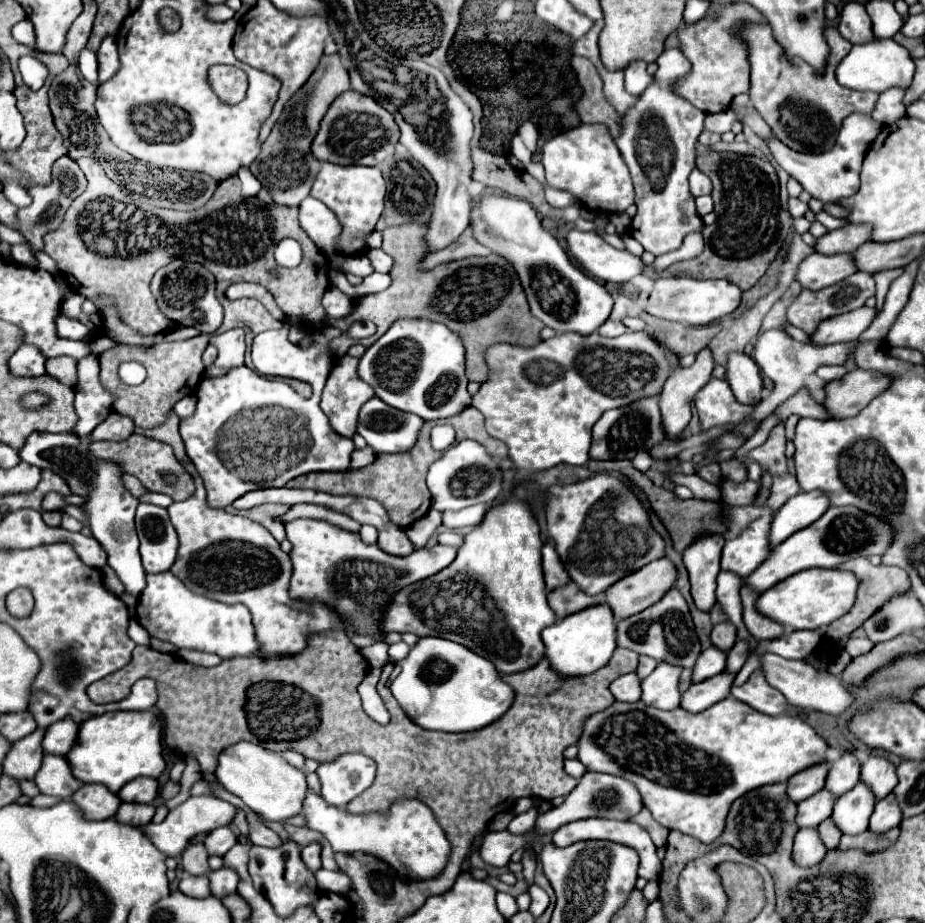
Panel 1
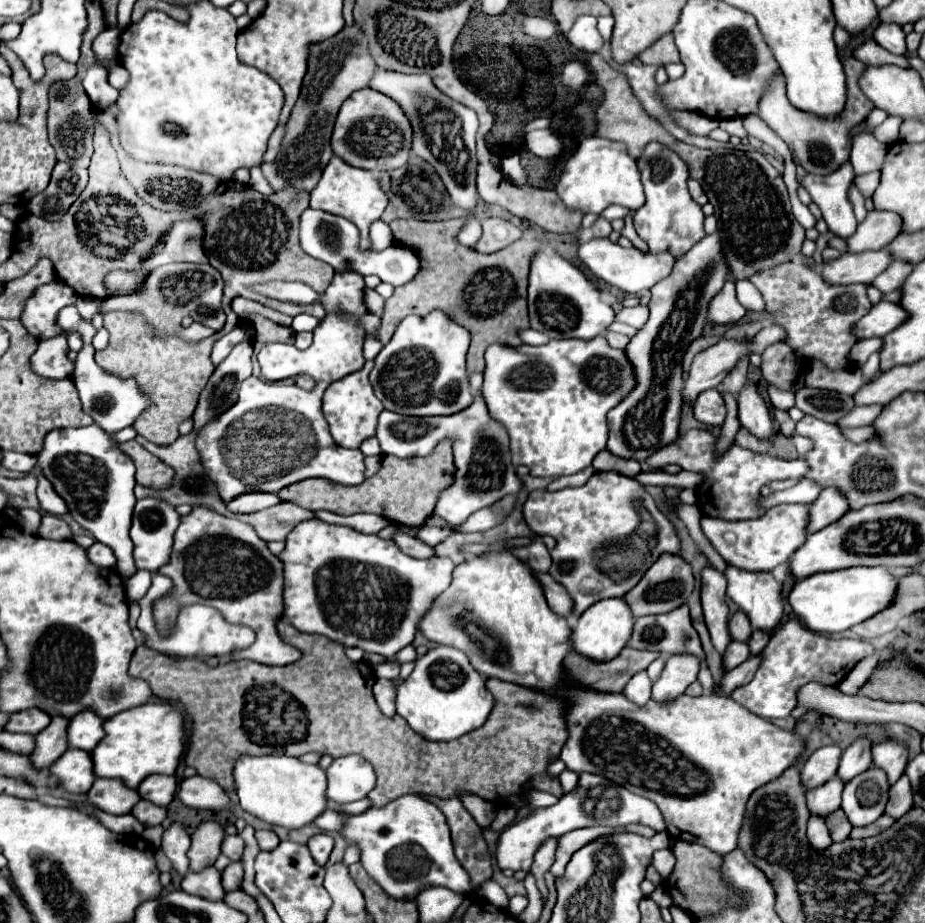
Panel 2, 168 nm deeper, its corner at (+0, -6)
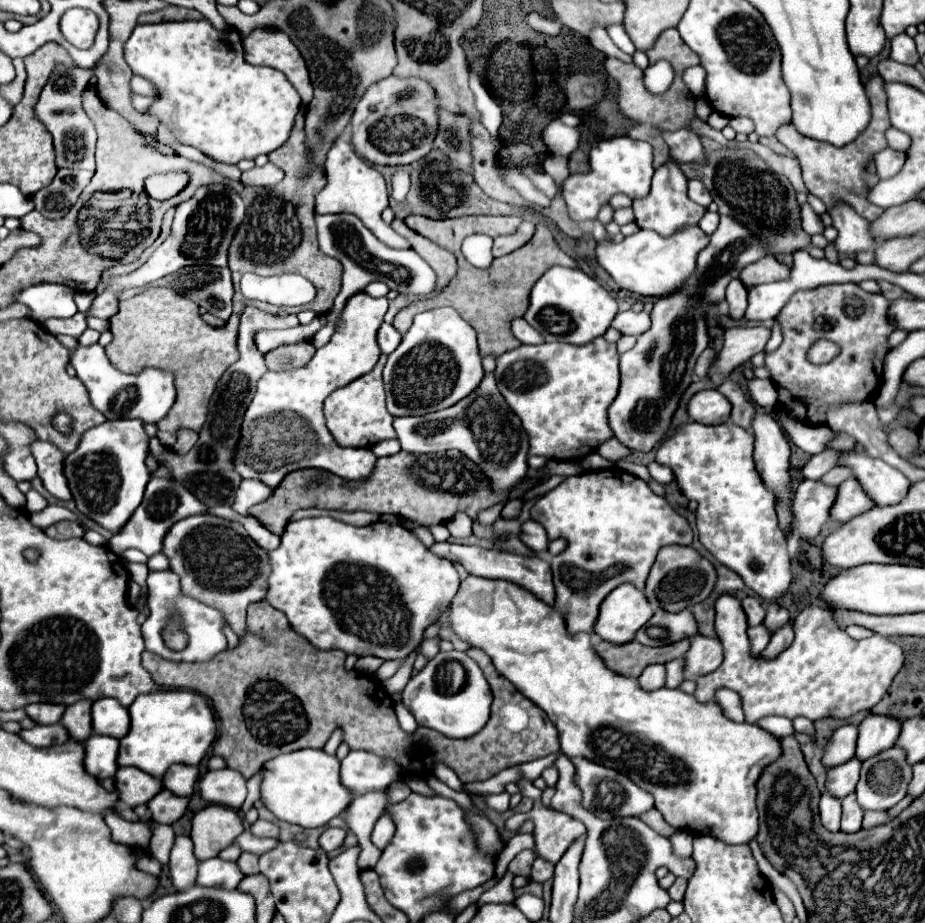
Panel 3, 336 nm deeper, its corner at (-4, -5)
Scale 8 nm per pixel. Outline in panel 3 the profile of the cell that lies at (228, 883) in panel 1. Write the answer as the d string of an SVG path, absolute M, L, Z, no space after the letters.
M242 852L242 856L238 858L238 868L244 876L252 876L252 874L258 874L258 856L252 856L248 852Z

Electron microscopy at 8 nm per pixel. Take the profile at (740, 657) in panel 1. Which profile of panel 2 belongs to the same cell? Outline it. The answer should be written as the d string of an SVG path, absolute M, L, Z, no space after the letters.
M752 631L752 637L750 637L750 649L752 649L752 655L758 655L762 653L762 649L768 645L770 641L770 633L764 633L764 631Z

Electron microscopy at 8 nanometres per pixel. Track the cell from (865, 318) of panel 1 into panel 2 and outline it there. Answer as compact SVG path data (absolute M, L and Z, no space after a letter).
M880 301L878 305L874 305L870 309L868 315L864 315L858 321L854 331L856 331L856 335L860 339L884 337L892 329L896 329L902 321L906 321L906 319L908 319L908 313L902 309L902 305L890 303L890 301Z

